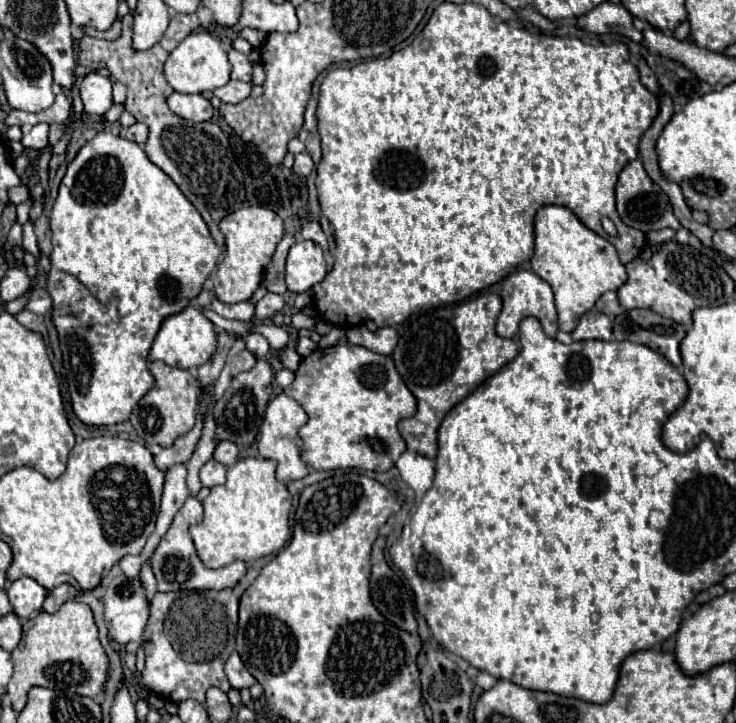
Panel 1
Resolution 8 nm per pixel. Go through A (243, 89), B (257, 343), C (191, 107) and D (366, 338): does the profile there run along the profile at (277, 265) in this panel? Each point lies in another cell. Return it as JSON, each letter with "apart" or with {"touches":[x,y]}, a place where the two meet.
{"A":"apart","B":"apart","C":"apart","D":"apart"}

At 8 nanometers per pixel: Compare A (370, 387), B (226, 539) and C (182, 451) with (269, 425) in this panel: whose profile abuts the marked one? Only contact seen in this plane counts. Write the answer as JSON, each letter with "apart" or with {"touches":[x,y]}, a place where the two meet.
{"A":{"touches":[301,427]},"B":{"touches":[276,466]},"C":"apart"}

